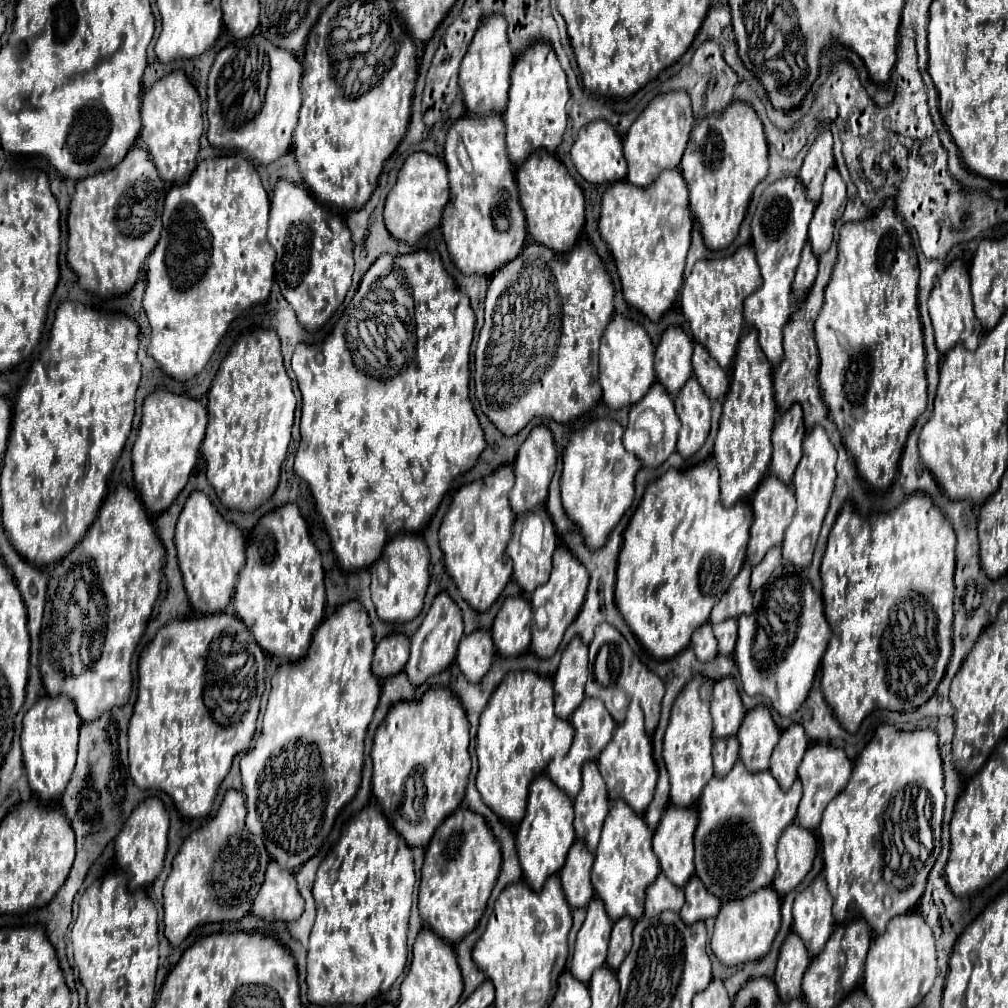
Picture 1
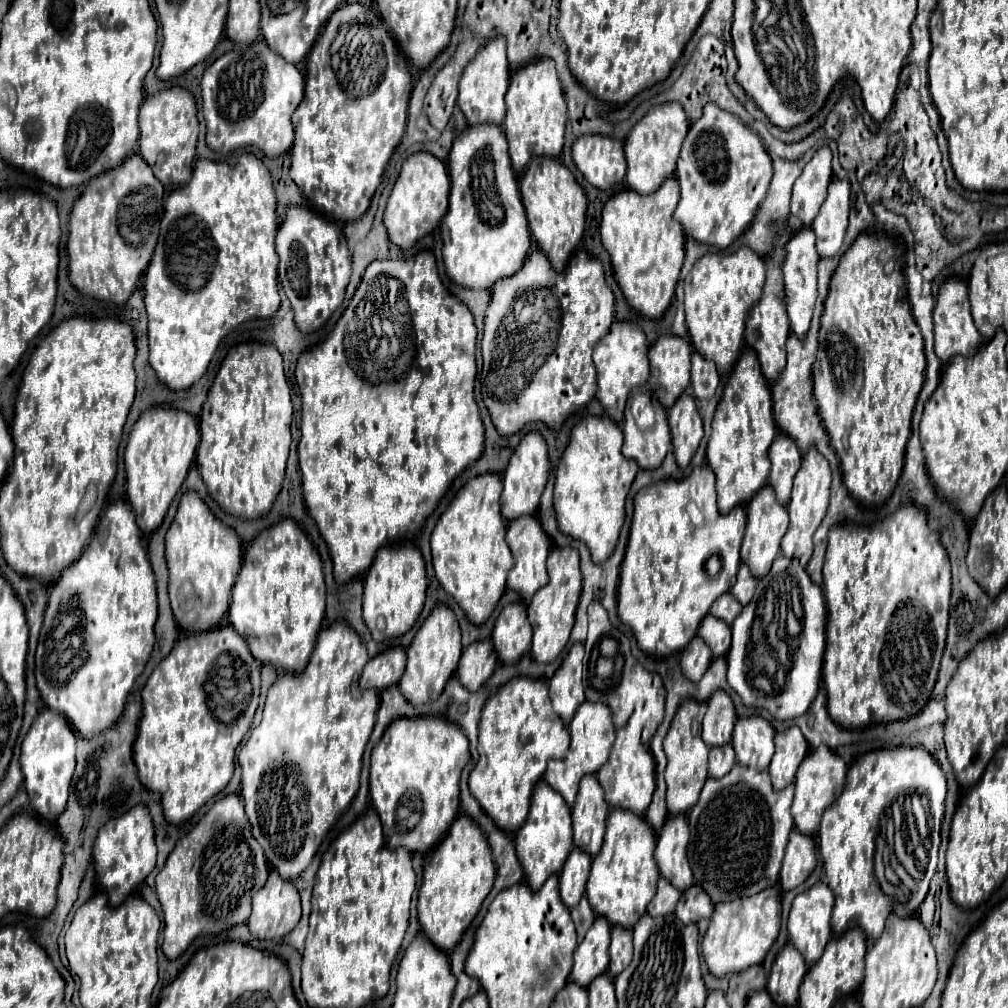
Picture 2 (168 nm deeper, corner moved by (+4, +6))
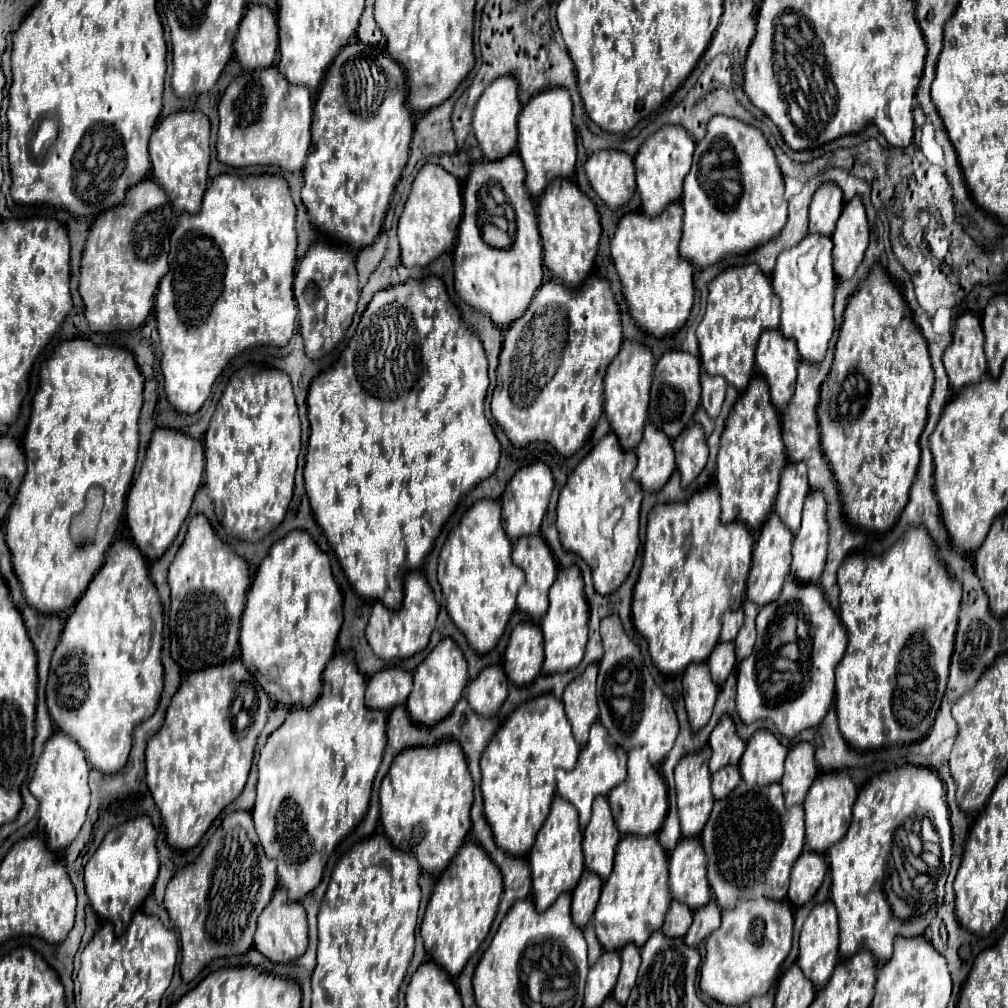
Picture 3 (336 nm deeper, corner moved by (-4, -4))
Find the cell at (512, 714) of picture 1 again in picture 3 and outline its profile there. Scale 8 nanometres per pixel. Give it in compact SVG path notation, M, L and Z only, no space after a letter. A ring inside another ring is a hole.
M540 695L522 703L496 731L482 753L482 797L484 817L494 841L512 857L528 857L556 795L556 769L572 769L580 745L574 739L562 701L554 695Z

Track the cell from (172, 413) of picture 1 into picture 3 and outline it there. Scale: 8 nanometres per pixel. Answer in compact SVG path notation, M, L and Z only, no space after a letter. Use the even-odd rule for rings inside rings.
M156 429L146 449L142 469L132 483L126 501L126 523L132 543L150 561L160 559L176 539L192 499L202 485L204 447L198 439L174 429Z

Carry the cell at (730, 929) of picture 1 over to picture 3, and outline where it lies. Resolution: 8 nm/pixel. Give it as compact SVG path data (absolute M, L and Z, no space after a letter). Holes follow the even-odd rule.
M750 899L738 901L734 909L722 911L722 925L706 939L706 957L700 969L700 989L714 1001L722 1005L740 1007L748 1003L752 997L766 995L770 987L776 983L778 969L790 953L792 947L792 927L794 915L788 901L772 901L772 899Z

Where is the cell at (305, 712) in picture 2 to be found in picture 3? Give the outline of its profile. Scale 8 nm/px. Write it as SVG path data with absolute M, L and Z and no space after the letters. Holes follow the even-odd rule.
M344 653L344 655L336 655L332 657L332 661L328 663L326 671L324 671L324 689L322 689L322 695L318 697L318 701L308 707L308 709L302 709L302 707L294 707L284 725L280 729L276 729L266 745L262 747L260 751L260 763L258 763L258 795L256 795L256 805L252 809L252 817L254 817L254 825L256 825L256 833L262 841L262 847L266 851L268 857L276 859L278 863L278 883L288 891L288 899L290 901L300 901L304 895L308 895L322 879L322 873L324 873L324 867L326 867L326 861L328 857L332 855L332 851L336 849L336 845L364 819L366 811L368 811L368 803L370 803L370 793L372 793L372 781L380 769L380 763L382 763L382 755L384 755L384 747L386 747L386 713L382 711L370 711L362 699L364 699L364 693L366 693L366 677L358 671L356 663L354 663L354 657L352 653Z

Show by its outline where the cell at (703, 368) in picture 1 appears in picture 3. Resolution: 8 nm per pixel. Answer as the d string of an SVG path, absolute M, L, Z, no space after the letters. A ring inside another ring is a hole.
M702 373L702 405L710 415L710 419L718 417L724 395L726 395L726 381L722 377L712 377Z

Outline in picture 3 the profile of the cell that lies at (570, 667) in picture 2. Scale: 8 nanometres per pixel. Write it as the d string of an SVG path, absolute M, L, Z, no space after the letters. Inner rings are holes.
M592 663L564 691L566 715L572 723L574 737L578 739L580 747L586 747L590 725L596 723L596 719L598 719L596 677L598 677L598 663Z

